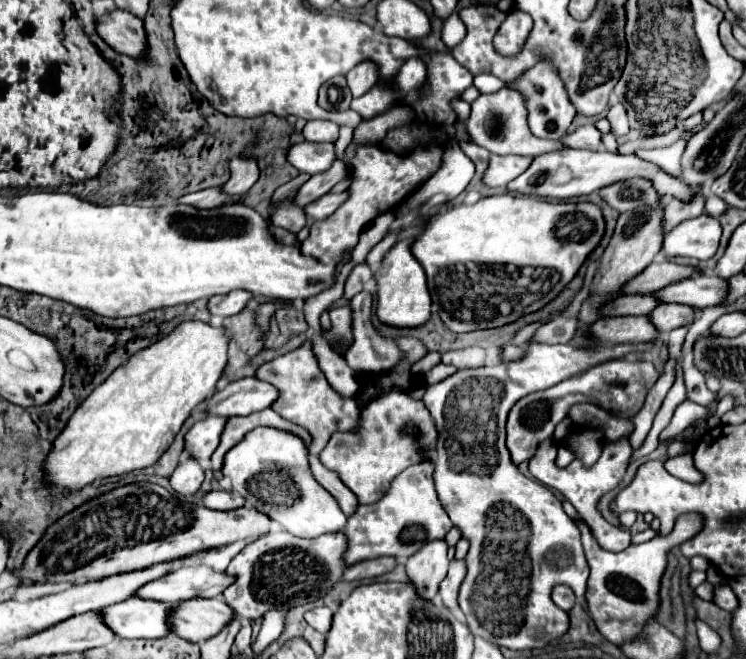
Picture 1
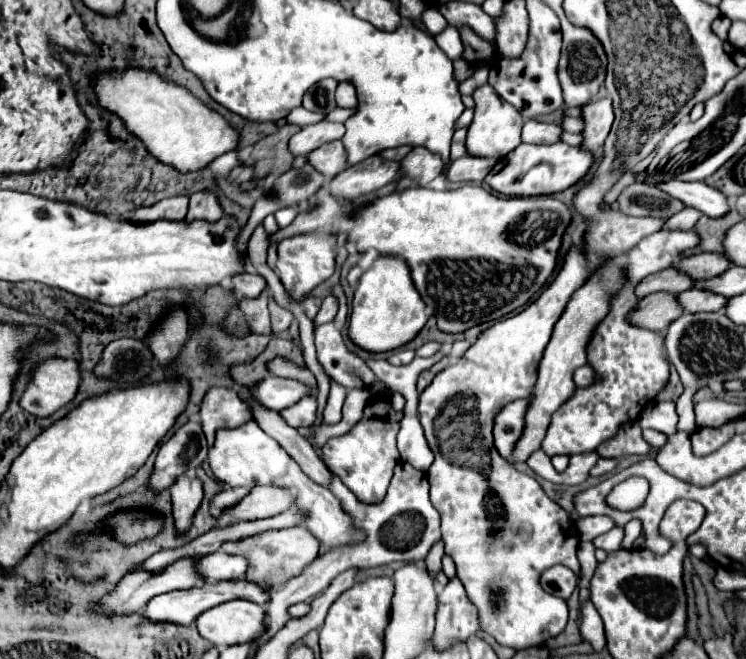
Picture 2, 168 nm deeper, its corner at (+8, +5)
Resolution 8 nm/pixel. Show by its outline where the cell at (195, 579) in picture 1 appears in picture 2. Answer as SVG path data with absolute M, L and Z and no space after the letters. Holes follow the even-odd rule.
M224 552L208 554L196 562L196 574L200 574L204 580L236 580L246 572L246 568L246 558Z

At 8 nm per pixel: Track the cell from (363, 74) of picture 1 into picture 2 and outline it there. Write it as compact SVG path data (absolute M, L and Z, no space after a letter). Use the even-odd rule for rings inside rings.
M344 80L338 84L338 90L336 90L336 102L338 106L344 106L344 108L352 108L358 104L358 96L356 96L356 88L350 80Z

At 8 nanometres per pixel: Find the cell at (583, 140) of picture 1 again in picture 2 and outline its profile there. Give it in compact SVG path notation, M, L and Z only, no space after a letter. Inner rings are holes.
M526 122L522 128L522 142L530 144L556 144L562 140L562 126L546 124L546 122Z

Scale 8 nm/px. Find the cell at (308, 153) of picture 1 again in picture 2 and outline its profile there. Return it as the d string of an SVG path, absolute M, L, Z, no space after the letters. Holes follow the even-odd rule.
M342 140L326 142L320 148L308 152L308 164L312 164L318 172L322 172L326 178L332 178L340 174L340 170L346 168L346 150Z

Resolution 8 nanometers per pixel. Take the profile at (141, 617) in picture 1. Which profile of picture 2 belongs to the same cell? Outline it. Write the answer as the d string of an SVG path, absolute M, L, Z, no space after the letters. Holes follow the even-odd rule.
M232 580L232 582L204 582L204 586L194 586L192 590L174 590L168 594L160 594L156 598L152 598L146 608L142 610L142 616L150 622L156 624L176 624L176 626L192 626L192 622L196 620L198 614L202 614L204 610L228 602L228 600L250 600L256 602L260 606L264 606L264 602L268 602L268 592L260 590L260 586L252 586L252 582L246 580Z

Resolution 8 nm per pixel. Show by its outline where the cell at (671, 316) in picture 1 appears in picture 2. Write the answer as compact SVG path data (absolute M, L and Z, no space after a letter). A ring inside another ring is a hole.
M696 288L680 292L676 296L676 300L684 308L684 312L690 312L690 314L696 314L696 312L716 312L716 310L724 308L724 302L726 302L726 298L720 296L720 294L712 294L712 292L696 290Z

